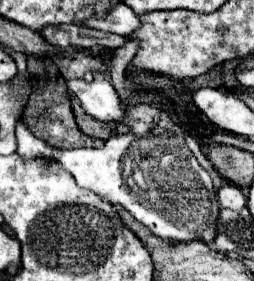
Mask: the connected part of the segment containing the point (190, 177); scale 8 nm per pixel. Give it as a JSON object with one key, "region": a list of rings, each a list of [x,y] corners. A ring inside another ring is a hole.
{"region":[[[18,122],[16,138],[16,154],[22,160],[56,160],[66,172],[76,178],[78,186],[96,192],[110,204],[124,206],[140,224],[148,226],[154,236],[176,242],[214,242],[218,232],[216,226],[220,204],[210,174],[198,164],[198,160],[186,146],[182,130],[154,128],[142,136],[128,132],[122,136],[112,136],[102,148],[60,150],[32,136],[30,130]]]}

